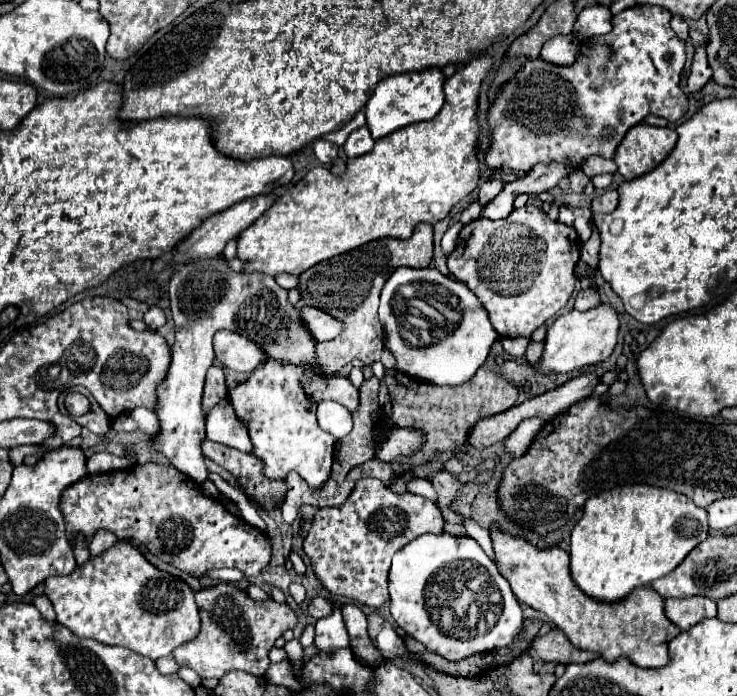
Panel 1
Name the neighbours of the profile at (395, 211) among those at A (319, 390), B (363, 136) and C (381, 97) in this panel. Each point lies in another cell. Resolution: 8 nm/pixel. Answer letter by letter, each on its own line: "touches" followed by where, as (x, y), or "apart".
A: touches (257, 272)
B: touches (364, 154)
C: touches (421, 121)

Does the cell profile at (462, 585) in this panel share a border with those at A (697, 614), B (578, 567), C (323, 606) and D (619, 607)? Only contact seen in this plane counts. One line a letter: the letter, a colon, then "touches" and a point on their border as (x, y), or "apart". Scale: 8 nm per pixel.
A: apart
B: apart
C: apart
D: touches (506, 580)

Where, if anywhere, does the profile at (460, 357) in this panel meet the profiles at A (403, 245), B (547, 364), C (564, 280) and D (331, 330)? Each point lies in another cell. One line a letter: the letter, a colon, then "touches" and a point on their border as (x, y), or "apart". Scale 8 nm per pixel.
A: touches (398, 268)
B: apart
C: touches (481, 303)
D: apart

